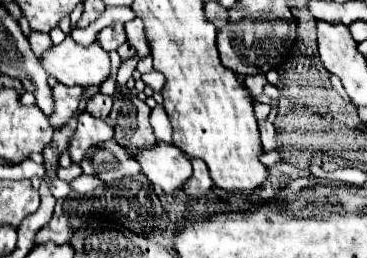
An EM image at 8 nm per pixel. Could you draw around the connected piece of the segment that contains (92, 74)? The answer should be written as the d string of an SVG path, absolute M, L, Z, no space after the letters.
M64 16L58 27L66 34L66 40L48 50L42 66L48 74L54 74L66 86L100 86L108 76L114 74L108 52L100 50L98 44L78 46L70 38L70 17Z

